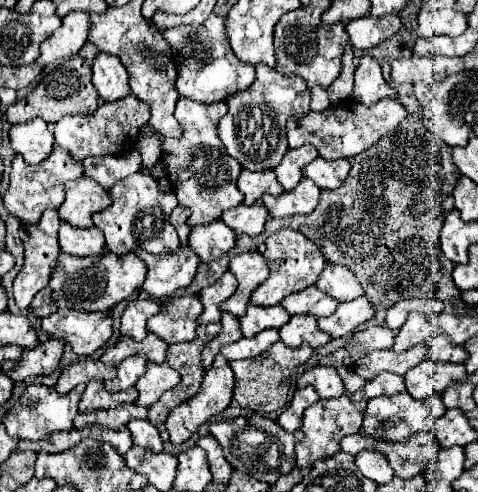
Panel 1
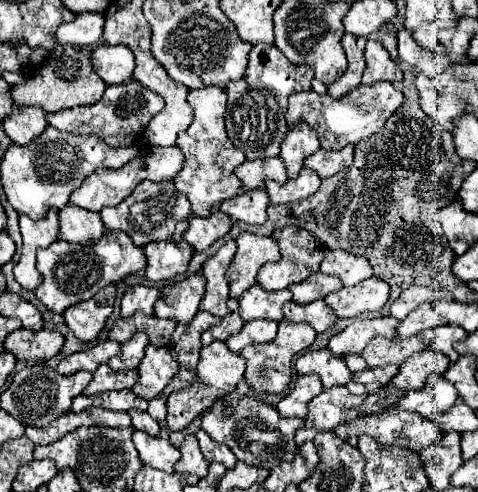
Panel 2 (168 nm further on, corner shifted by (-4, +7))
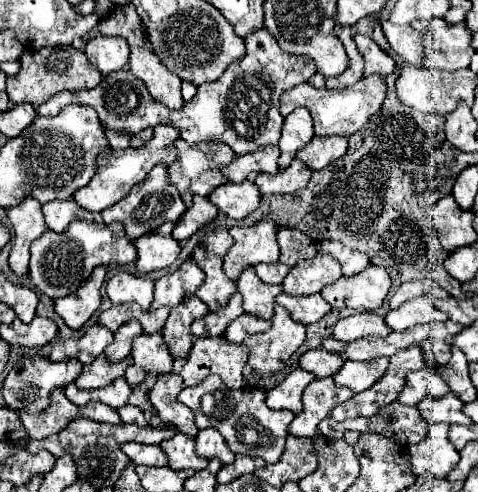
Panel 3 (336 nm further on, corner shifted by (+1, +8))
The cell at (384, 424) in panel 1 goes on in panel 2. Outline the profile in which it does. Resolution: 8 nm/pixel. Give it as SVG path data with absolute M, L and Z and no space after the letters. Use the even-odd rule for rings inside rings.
M432 373L432 375L428 375L422 389L408 391L396 403L396 407L404 409L404 411L416 411L424 417L434 417L434 415L446 413L450 409L450 405L454 405L456 399L458 399L458 393L446 381L446 377L440 373Z

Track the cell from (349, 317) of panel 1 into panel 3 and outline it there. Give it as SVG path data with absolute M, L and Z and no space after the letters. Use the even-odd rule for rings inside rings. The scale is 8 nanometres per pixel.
M369 266L361 274L351 278L339 278L337 282L325 286L321 296L331 304L331 308L355 308L355 310L377 310L387 292L391 280L389 274L379 266Z

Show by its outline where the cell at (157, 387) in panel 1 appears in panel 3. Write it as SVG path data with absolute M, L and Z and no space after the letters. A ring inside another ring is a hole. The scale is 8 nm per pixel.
M161 332L151 336L149 334L137 336L133 340L131 356L135 364L125 372L125 380L129 386L143 384L147 378L157 378L163 372L171 372L173 366L173 358Z

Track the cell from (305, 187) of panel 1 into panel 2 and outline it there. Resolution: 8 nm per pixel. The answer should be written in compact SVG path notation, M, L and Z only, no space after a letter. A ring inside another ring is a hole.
M302 167L302 171L294 179L288 179L284 185L278 185L276 181L266 181L270 203L300 201L304 197L310 197L318 187L320 187L320 177L316 175L316 171L308 167Z

